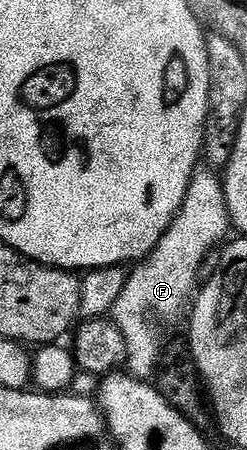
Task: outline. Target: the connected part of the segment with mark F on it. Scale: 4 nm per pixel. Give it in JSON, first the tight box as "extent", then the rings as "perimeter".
{"extent":[109,169,231,381],"perimeter":[[[211,169],[195,170],[191,174],[185,201],[181,201],[181,209],[155,248],[130,268],[125,289],[121,289],[121,297],[117,297],[117,305],[113,305],[109,316],[117,329],[121,329],[121,337],[125,337],[125,367],[135,378],[147,381],[158,371],[165,351],[159,340],[163,335],[159,326],[175,323],[182,315],[184,318],[197,291],[198,270],[202,262],[228,238],[227,231],[231,230],[229,205],[225,201],[220,176]]]}

